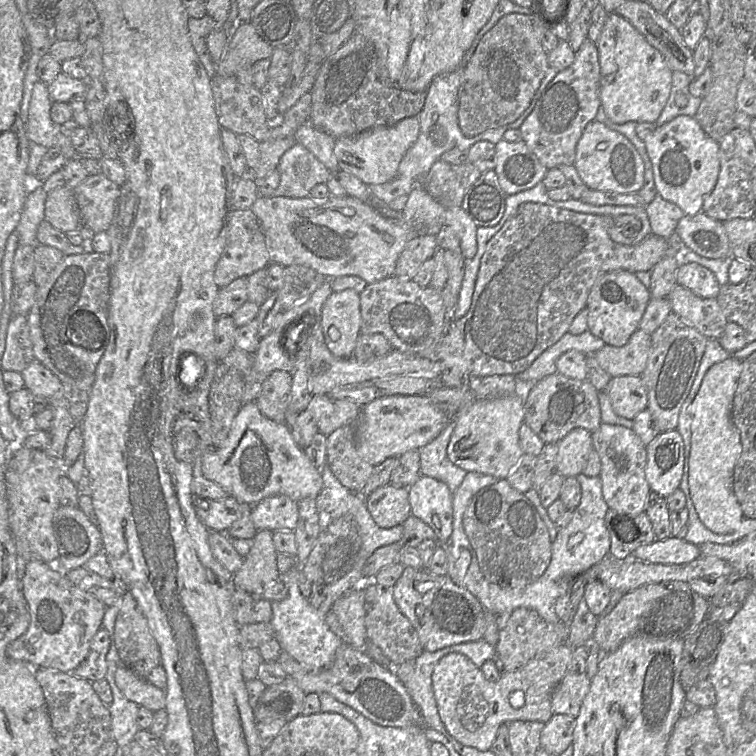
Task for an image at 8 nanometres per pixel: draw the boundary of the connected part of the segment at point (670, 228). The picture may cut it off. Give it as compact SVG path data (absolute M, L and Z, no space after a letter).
M658 193L645 209L651 225L651 234L667 240L676 239L676 227L679 220L685 216L676 204L663 199Z

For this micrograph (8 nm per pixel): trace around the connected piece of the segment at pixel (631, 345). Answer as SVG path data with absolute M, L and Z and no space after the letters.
M637 329L622 347L605 344L594 357L599 366L612 378L640 376L647 364L651 334Z

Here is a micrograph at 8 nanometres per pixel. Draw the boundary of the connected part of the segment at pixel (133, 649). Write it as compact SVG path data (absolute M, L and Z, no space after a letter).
M128 590L121 596L123 604L116 616L114 642L121 665L136 673L140 678L165 691L166 672L162 664L159 645L152 635L148 622L132 593Z

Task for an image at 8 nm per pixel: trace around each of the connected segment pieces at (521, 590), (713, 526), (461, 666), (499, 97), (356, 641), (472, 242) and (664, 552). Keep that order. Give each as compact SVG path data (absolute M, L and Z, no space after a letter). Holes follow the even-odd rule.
M583 473L576 476L581 487L581 500L574 509L569 524L562 530L557 531L557 536L552 543L552 555L545 572L533 582L514 588L502 588L489 582L480 570L476 553L468 549L471 555L469 564L471 579L477 582L480 589L475 590L475 596L481 602L485 610L492 612L496 618L498 629L501 630L507 624L512 612L518 607L526 607L535 610L545 621L559 623L561 620L555 612L556 600L566 593L576 577L587 571L603 558L610 556L611 539L605 524L605 515L609 509L602 495L602 482L600 476L588 477ZM581 532L584 538L573 549L568 549L567 542L572 534Z
M730 357L710 367L689 407L691 450L689 492L700 521L716 534L736 530L744 518L733 491L733 472L741 454L740 434L732 420L732 408L742 361Z
M563 643L531 659L527 664L516 670L502 671L500 678L494 682L488 681L480 667L476 666L462 653L450 652L444 655L434 666L432 686L438 713L445 728L461 744L486 751L491 749L497 730L503 723L528 720L545 724L554 714L551 708L552 693L569 671L573 649L568 643Z
M511 13L482 37L464 68L458 90L457 118L464 136L510 124L527 109L549 68L548 52L542 46L545 30L533 13Z
M357 588L340 597L333 603L331 610L337 616L344 632L344 637L339 638L350 646L365 651L366 601L363 588Z
M461 206L446 208L445 224L450 226L459 239L463 257L472 259L477 252L477 225Z
M669 536L664 540L639 546L632 554L634 559L654 564L687 564L701 556L699 546L683 537Z

